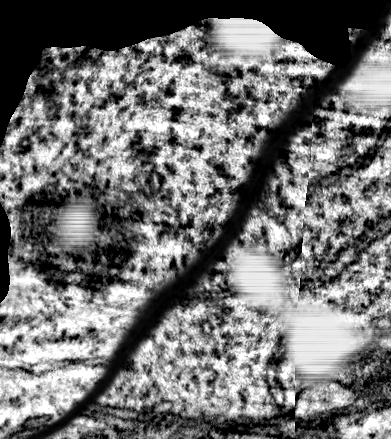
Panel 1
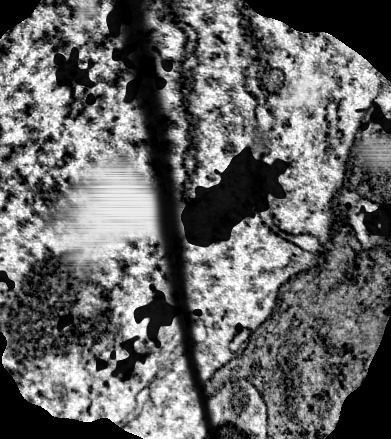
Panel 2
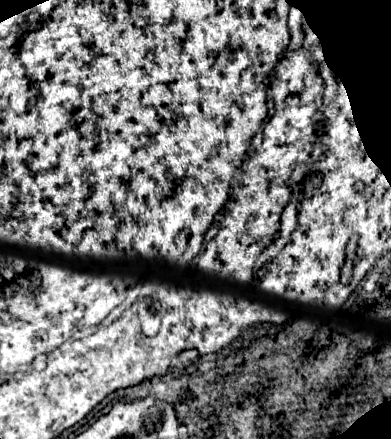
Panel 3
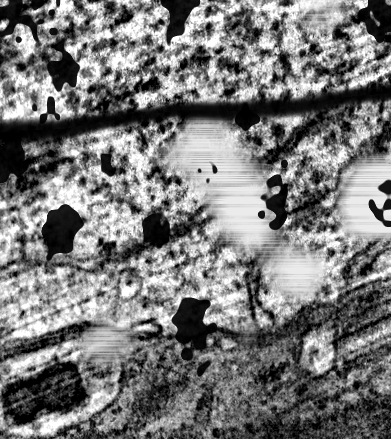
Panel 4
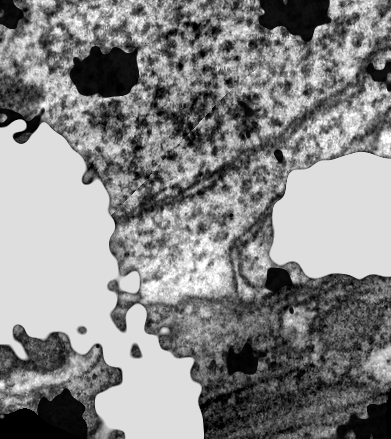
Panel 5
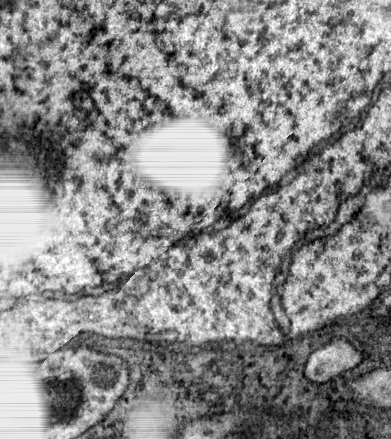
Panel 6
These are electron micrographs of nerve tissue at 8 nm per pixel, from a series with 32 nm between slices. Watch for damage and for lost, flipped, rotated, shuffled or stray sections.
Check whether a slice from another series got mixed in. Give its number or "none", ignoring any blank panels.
none

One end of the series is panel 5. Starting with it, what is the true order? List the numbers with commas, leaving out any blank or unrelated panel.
5, 4, 2, 3, 6, 1

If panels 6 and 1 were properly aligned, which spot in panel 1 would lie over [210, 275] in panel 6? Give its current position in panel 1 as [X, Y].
[205, 344]

